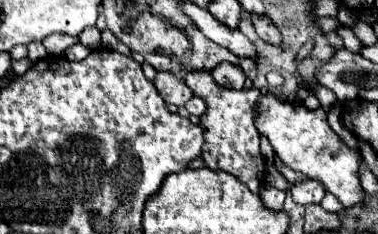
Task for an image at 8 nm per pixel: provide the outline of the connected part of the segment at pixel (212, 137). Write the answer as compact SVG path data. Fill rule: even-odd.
M189 73L185 83L193 89L195 97L201 97L207 103L205 113L201 115L201 129L203 129L203 149L201 159L209 169L221 169L235 175L241 183L249 187L251 193L259 193L265 181L265 161L259 153L259 133L253 125L253 103L259 99L259 89L243 89L231 91L219 87L211 73Z

